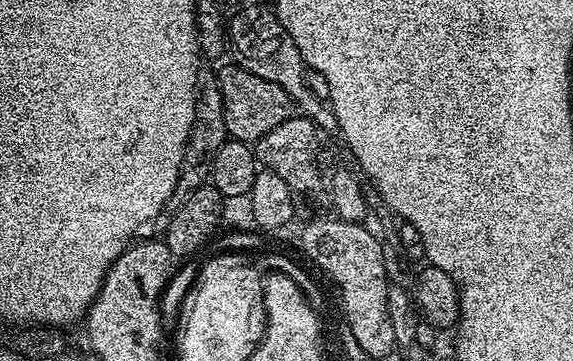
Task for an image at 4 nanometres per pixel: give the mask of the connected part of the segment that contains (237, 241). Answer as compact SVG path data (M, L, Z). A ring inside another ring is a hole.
M257 144L253 146L252 150L252 181L250 185L242 191L242 193L226 193L220 189L218 181L213 177L216 175L216 165L212 163L209 169L209 179L203 184L207 190L214 191L214 194L218 196L218 218L214 222L214 227L211 227L210 234L206 235L202 242L198 243L195 248L199 256L211 256L212 254L220 254L222 256L228 256L233 253L246 252L244 249L249 251L249 254L256 254L257 249L260 245L269 247L272 227L266 227L263 224L258 223L257 216L254 215L254 193L258 183L258 179L261 179L262 175L274 175L274 178L282 181L282 186L287 187L287 177L282 175L278 168L271 167L269 163L266 163L265 159L261 157L261 148Z

